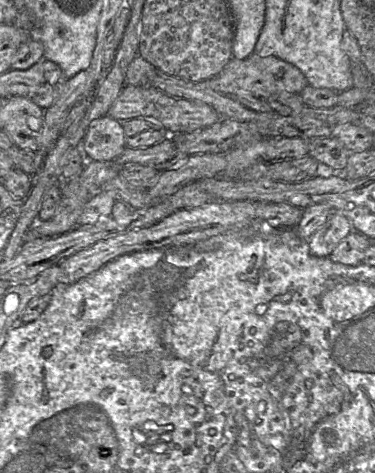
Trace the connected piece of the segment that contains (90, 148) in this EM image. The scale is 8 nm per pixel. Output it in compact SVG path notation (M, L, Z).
M108 115L91 120L83 145L89 160L115 160L127 147L122 123Z

